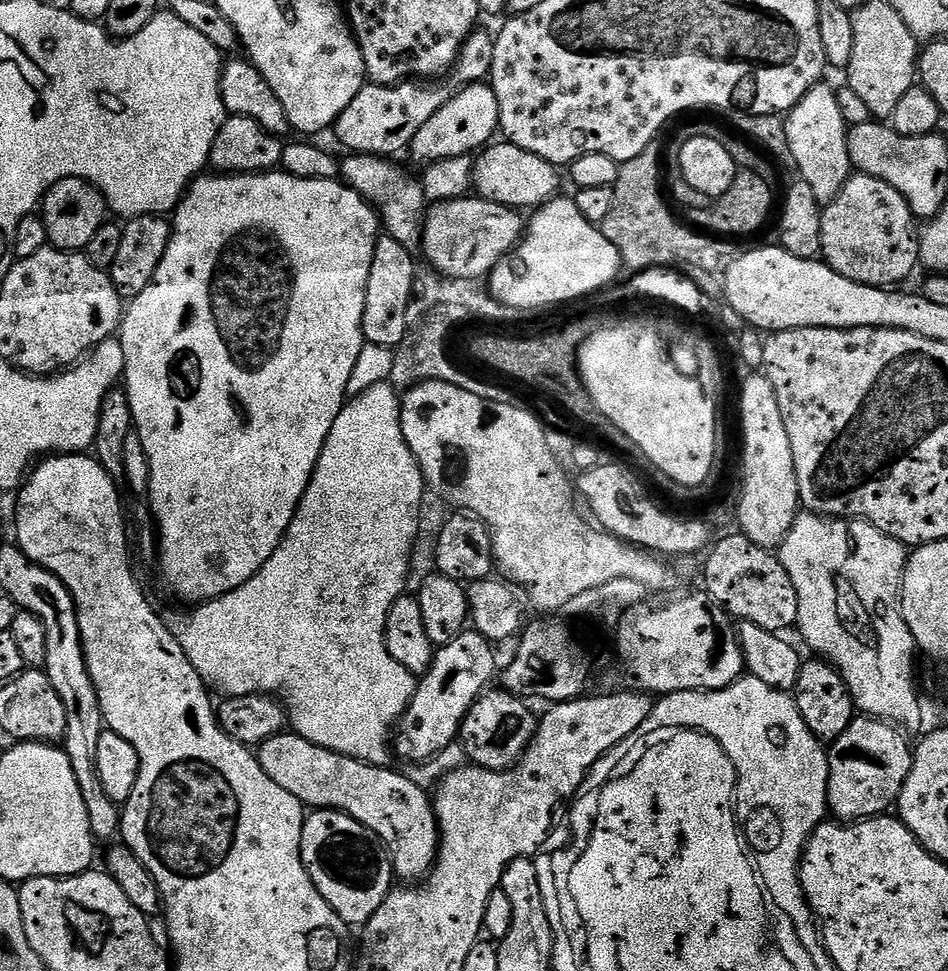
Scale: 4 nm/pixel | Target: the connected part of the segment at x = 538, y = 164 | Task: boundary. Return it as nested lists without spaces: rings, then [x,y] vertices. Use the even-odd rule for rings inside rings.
[[[489,143],[474,160],[472,188],[480,199],[498,202],[507,208],[535,210],[561,191],[557,165],[546,162],[546,158],[538,158],[538,154],[530,154],[530,150],[522,150],[522,146],[496,143]]]

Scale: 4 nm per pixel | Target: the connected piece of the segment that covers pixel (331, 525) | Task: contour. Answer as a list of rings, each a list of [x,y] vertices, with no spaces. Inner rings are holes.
[[[388,382],[370,386],[368,390],[351,397],[338,414],[338,418],[334,418],[334,426],[330,426],[330,434],[316,463],[312,480],[306,486],[306,494],[300,500],[298,510],[288,527],[288,533],[282,538],[278,550],[270,554],[266,566],[262,566],[262,570],[254,574],[250,582],[238,586],[238,590],[230,590],[224,596],[203,601],[199,606],[193,607],[196,609],[189,616],[183,616],[180,612],[172,612],[166,616],[168,631],[174,634],[186,658],[190,658],[194,670],[198,670],[209,689],[217,688],[218,691],[224,692],[220,694],[225,697],[255,692],[275,694],[284,705],[288,713],[288,724],[296,735],[326,750],[334,750],[343,756],[381,766],[389,763],[388,752],[390,756],[390,737],[393,735],[394,725],[407,710],[418,683],[417,677],[413,676],[410,670],[406,670],[406,666],[401,666],[399,662],[394,662],[394,658],[390,658],[390,650],[386,650],[384,637],[390,606],[394,606],[397,598],[405,595],[407,589],[404,587],[408,584],[408,563],[412,560],[412,547],[416,544],[416,535],[420,532],[420,507],[424,504],[424,492],[426,493],[422,470],[410,446],[406,446],[406,438],[402,434],[400,402],[401,397],[397,390]]]

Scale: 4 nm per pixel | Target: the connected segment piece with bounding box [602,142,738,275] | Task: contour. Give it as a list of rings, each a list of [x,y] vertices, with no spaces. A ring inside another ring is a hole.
[[[653,142],[630,162],[620,165],[618,182],[614,194],[614,206],[602,225],[604,237],[620,251],[623,267],[631,272],[638,268],[641,272],[648,269],[679,269],[693,265],[707,273],[721,275],[724,269],[736,259],[738,248],[735,243],[724,238],[709,238],[699,231],[691,232],[684,224],[672,217],[664,196],[660,193],[660,148]]]

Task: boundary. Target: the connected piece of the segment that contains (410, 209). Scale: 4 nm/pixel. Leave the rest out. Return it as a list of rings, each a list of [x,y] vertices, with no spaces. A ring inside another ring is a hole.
[[[348,154],[340,160],[340,176],[343,183],[353,188],[376,209],[383,231],[390,238],[402,242],[406,250],[413,254],[421,251],[424,242],[424,213],[426,201],[424,188],[419,179],[411,176],[404,168],[399,168],[392,158],[382,156],[361,156]]]

